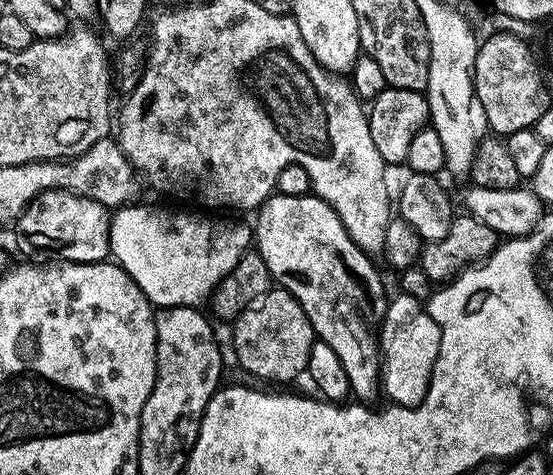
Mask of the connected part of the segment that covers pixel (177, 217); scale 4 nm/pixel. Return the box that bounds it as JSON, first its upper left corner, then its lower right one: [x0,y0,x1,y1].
[108,205,254,307]

